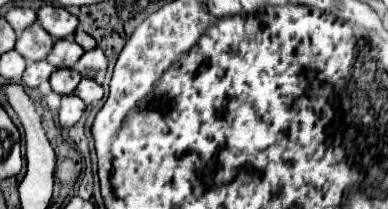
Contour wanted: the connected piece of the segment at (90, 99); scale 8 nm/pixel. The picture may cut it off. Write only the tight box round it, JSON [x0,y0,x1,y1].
[75,77,103,105]

